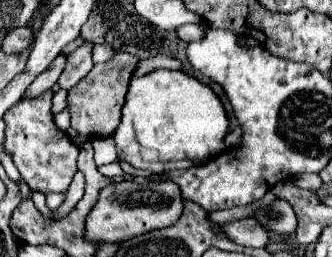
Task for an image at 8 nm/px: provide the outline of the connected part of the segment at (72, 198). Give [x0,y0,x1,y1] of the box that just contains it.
[54,171,85,219]

